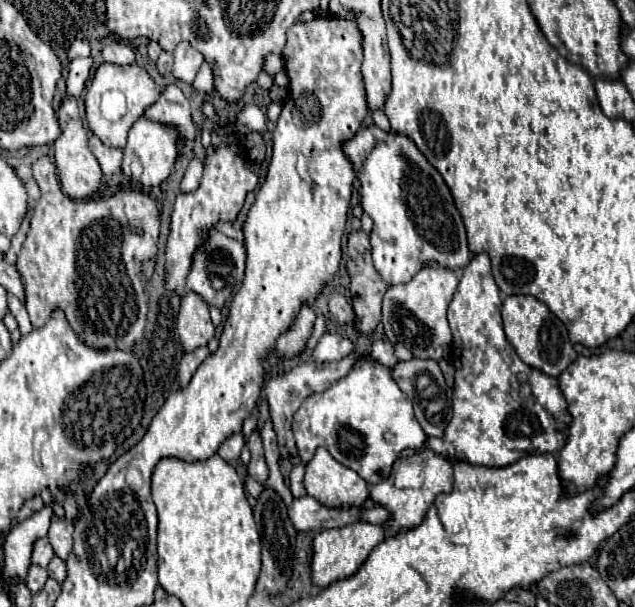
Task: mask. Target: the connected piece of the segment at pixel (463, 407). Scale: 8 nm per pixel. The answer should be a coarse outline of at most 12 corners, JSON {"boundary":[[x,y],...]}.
{"boundary":[[487,253],[447,311],[449,459],[557,453],[557,379],[507,341]]}

